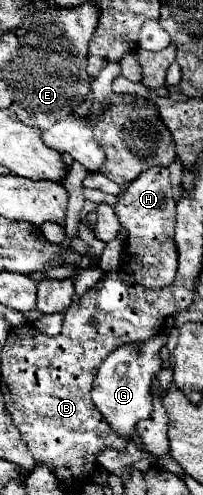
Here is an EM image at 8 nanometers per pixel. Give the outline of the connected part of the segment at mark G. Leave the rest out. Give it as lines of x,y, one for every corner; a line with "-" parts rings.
155,335
153,339
147,339
143,343
127,343
125,347
119,347
113,353
109,353
109,357
101,363
93,381
91,397
101,415
107,419
107,423
111,423
115,431
119,431
119,435
129,437
135,431
137,421
147,419
147,415
151,415
151,385
157,371
161,369
163,361
159,357
159,349
165,343
165,335

